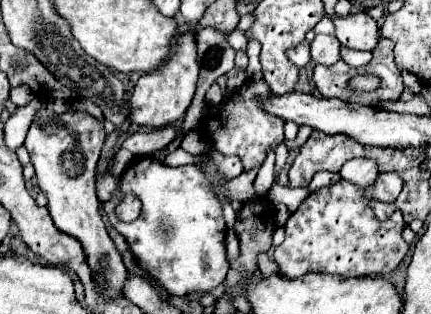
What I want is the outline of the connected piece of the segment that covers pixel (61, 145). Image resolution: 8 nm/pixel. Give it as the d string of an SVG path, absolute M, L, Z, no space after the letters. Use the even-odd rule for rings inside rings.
M64 112L64 116L34 118L24 146L30 152L32 164L36 168L36 180L40 190L48 198L48 210L56 228L72 238L80 240L96 290L104 298L124 296L124 278L126 266L120 252L116 250L112 238L106 232L106 226L100 216L100 202L96 198L96 164L104 144L104 126L86 112ZM58 120L62 124L58 124Z

